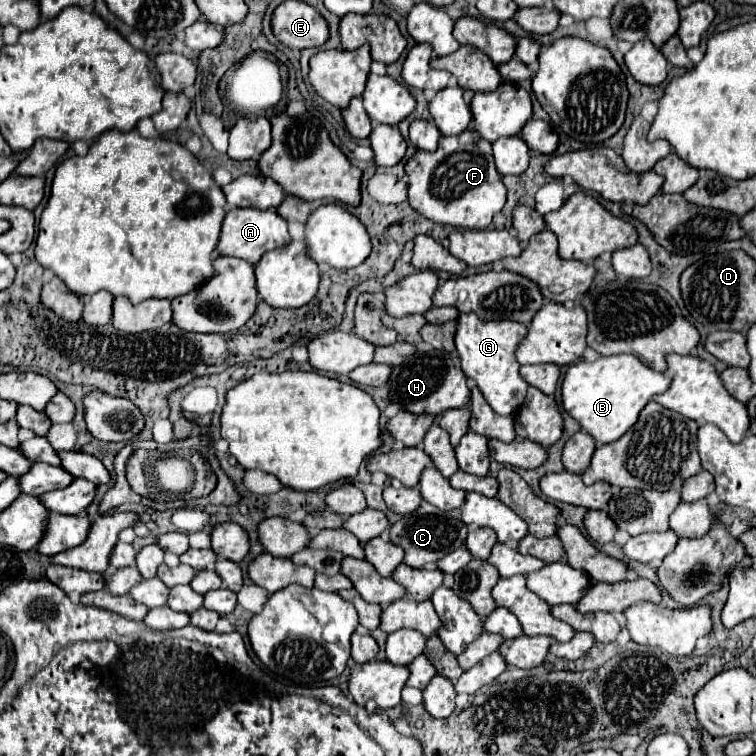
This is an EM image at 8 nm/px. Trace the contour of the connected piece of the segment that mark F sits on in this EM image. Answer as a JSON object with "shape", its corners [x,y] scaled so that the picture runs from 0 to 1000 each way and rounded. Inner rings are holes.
{"shape":[[[583,180],[575,201],[552,198],[536,217],[541,233],[541,270],[557,286],[602,302],[639,304],[668,272],[668,246],[647,201],[631,190],[612,190],[604,180]]]}

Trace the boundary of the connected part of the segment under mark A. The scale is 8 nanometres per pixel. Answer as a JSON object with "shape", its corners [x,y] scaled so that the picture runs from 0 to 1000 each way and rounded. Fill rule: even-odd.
{"shape":[[[308,275],[298,283],[292,315],[287,320],[287,333],[292,339],[311,339],[319,344],[327,344],[329,349],[340,352],[345,339],[353,331],[374,328],[385,320],[385,312],[380,307],[380,294],[364,280],[364,278],[337,278],[337,275]]]}

